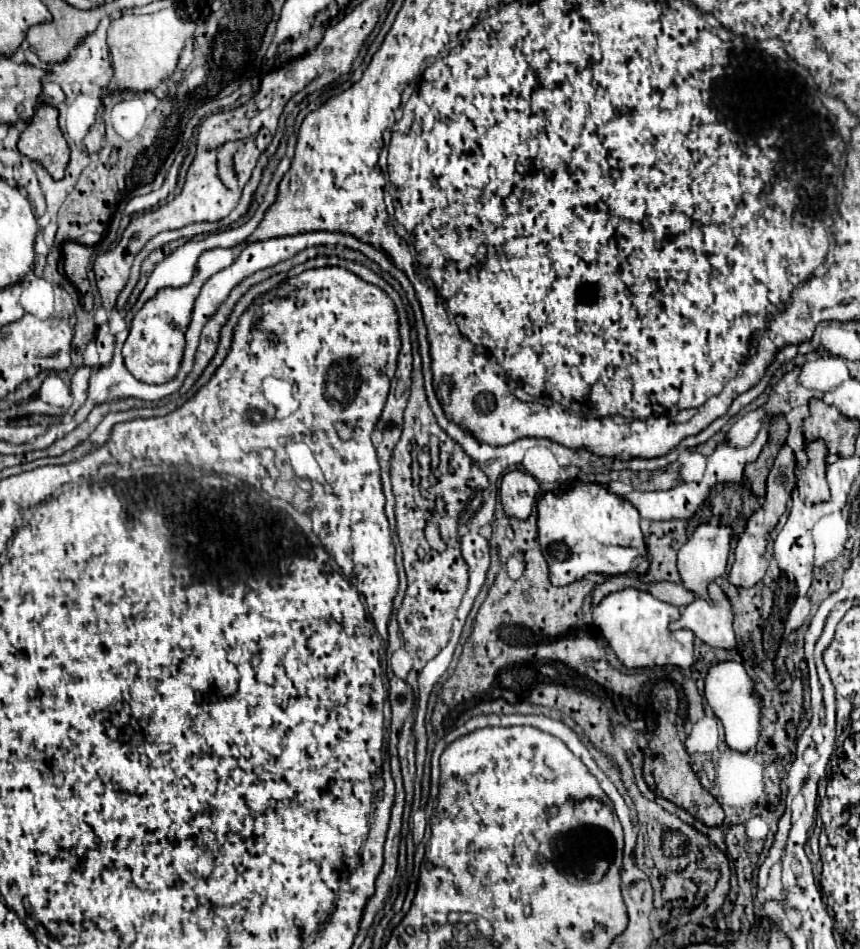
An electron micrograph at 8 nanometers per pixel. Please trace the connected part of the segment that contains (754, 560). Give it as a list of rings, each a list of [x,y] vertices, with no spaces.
[[[785,444],[785,446],[779,450],[779,454],[777,454],[777,458],[775,458],[775,464],[773,464],[773,468],[771,468],[771,472],[769,472],[765,502],[763,502],[761,510],[753,512],[753,516],[747,520],[745,532],[743,532],[743,536],[741,536],[739,542],[737,542],[737,548],[735,548],[735,562],[733,562],[731,574],[729,574],[729,582],[731,582],[731,584],[749,588],[749,586],[755,586],[755,584],[765,576],[767,562],[765,562],[763,554],[765,554],[767,538],[769,538],[771,530],[775,528],[775,524],[779,522],[781,514],[785,512],[787,500],[789,500],[793,488],[795,488],[795,458],[793,458],[793,450]]]

